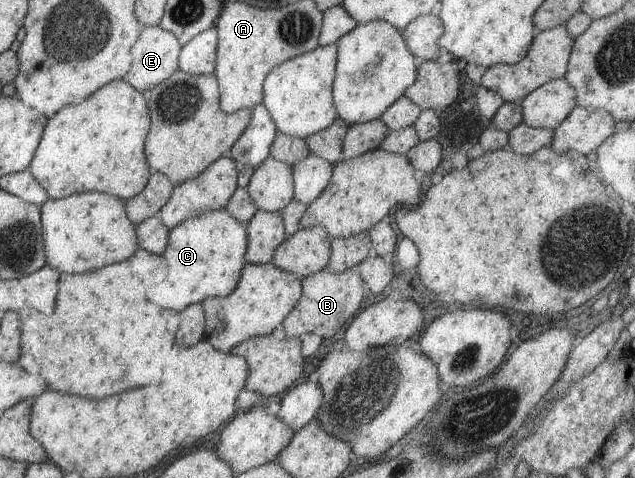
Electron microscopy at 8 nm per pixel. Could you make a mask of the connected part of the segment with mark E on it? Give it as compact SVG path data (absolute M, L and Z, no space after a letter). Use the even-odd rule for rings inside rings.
M158 25L143 26L130 49L131 69L124 74L122 79L132 88L145 93L149 88L168 78L178 68L180 49L180 43L170 31L162 30Z

